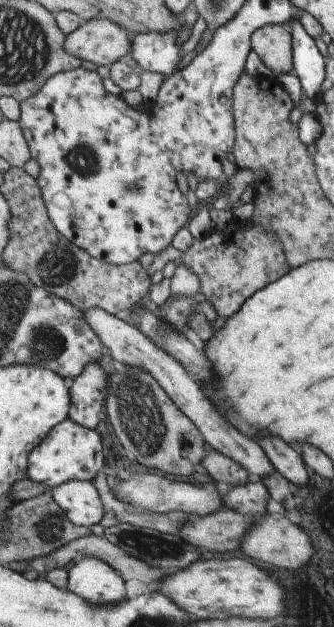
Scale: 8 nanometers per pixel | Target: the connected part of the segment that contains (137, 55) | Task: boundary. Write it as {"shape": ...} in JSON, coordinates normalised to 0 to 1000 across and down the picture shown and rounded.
{"shape":[[[425,53],[395,56],[392,93],[410,107],[434,113],[467,113],[494,120],[521,118],[542,104],[542,72],[530,69],[530,53]]]}

